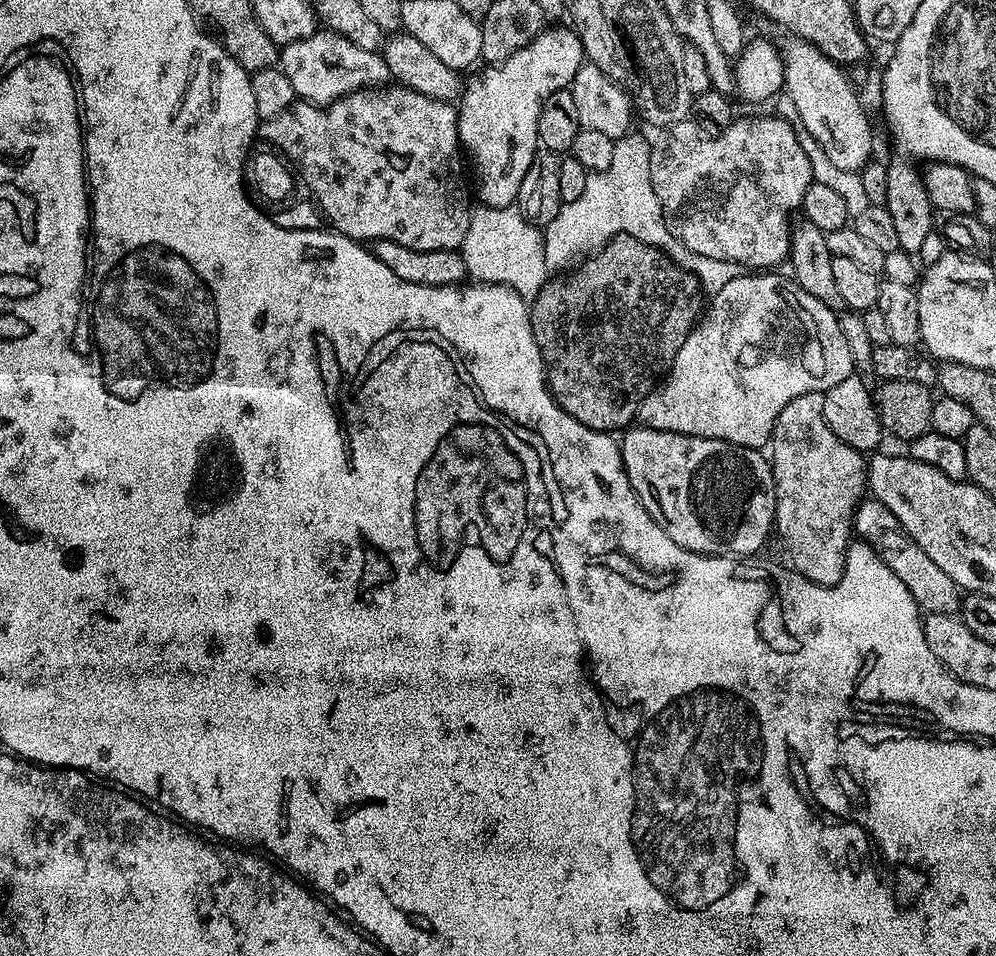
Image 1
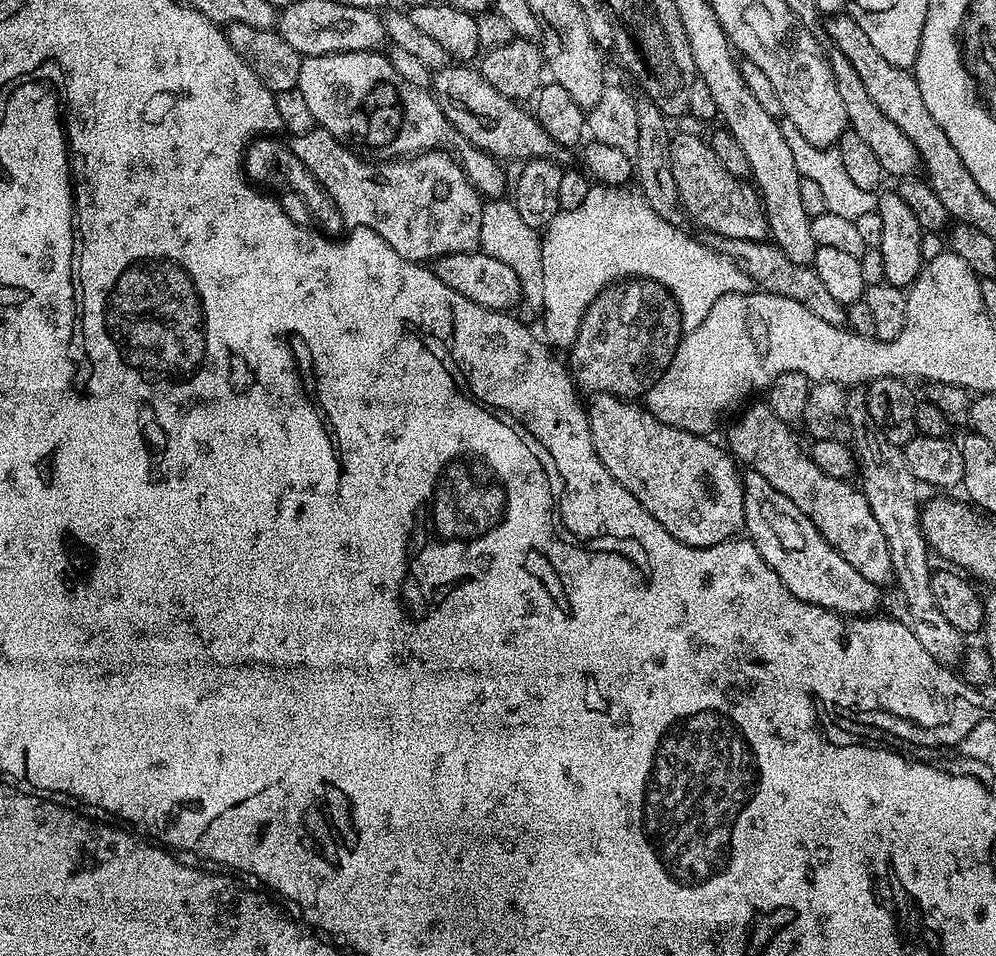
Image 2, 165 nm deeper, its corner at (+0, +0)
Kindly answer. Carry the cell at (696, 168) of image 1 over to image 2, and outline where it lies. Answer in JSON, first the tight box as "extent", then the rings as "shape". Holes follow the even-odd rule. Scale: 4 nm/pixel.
{"extent":[668,132,768,240],"shape":[[[684,132],[681,136],[673,135],[668,145],[668,157],[674,174],[674,182],[678,186],[680,203],[683,211],[692,215],[696,224],[705,228],[705,233],[726,238],[746,238],[747,240],[762,240],[768,236],[768,219],[764,217],[764,205],[760,193],[751,183],[745,182],[741,177],[731,174],[721,166],[718,158],[714,158],[711,147],[704,144],[696,136]]]}

